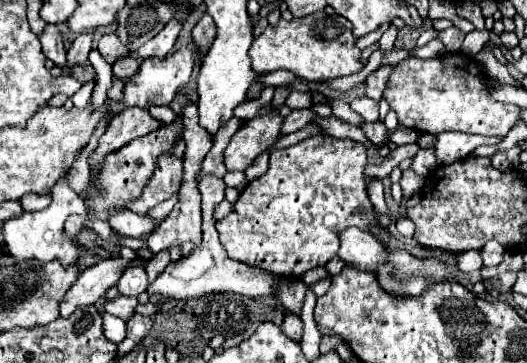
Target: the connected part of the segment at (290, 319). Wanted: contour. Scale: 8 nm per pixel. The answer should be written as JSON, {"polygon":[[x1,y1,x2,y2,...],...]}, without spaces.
{"polygon":[[286,312,286,314,284,314,282,332,284,332,288,338,300,342,300,338,302,338,302,320,300,320,300,316]]}

